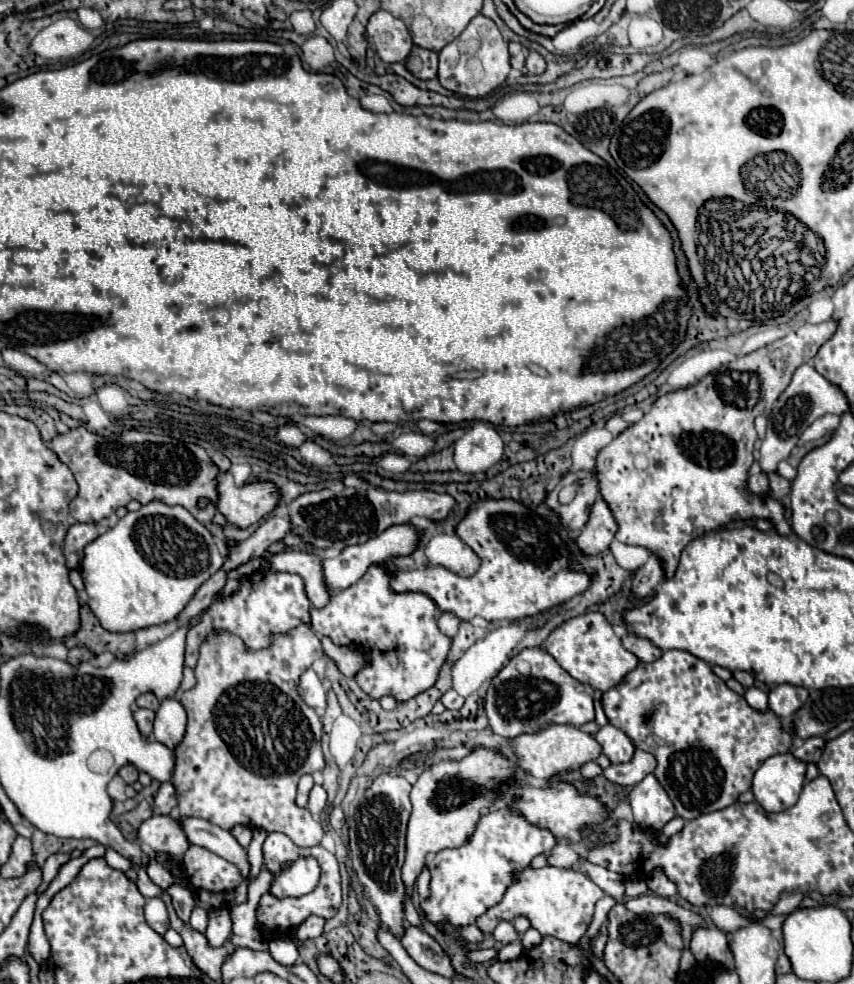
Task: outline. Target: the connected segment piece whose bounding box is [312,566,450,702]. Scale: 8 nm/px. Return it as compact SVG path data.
M370 566L368 572L354 586L334 594L328 606L324 606L322 610L312 608L312 630L316 634L328 636L336 646L362 648L370 654L370 666L358 672L356 682L366 694L370 694L376 700L384 694L392 694L400 702L406 702L436 682L436 676L450 650L450 638L438 630L436 620L438 620L436 604L426 594L420 592L404 594L404 596L394 594L390 588L390 576L382 566Z

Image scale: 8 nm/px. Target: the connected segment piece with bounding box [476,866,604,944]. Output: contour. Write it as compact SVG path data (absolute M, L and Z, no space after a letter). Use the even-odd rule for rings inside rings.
M544 866L544 868L524 868L524 872L516 872L512 878L512 884L506 888L504 898L500 904L488 908L484 916L476 918L476 926L490 934L500 920L512 922L518 916L526 916L542 936L554 936L562 942L576 944L594 914L594 904L604 896L604 892L582 872L572 868L556 868L556 866ZM522 886L522 888L520 888Z

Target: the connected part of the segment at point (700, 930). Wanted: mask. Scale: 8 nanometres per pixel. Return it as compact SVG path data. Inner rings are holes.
M708 926L692 928L688 948L690 948L690 952L694 954L696 960L712 958L720 964L734 964L726 934L720 932L718 928L708 928Z

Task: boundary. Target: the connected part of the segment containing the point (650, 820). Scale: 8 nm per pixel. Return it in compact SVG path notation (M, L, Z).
M652 774L632 786L628 800L634 812L634 822L640 828L662 828L676 816L672 800Z

